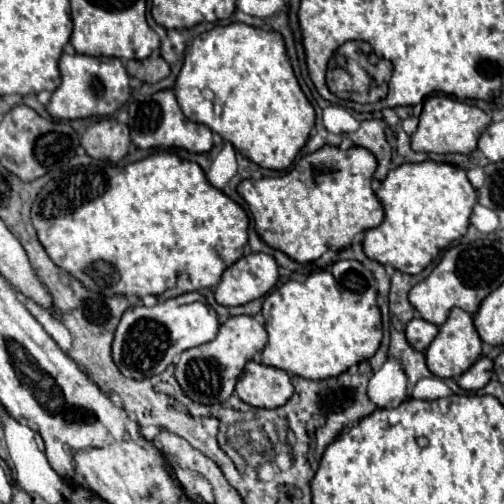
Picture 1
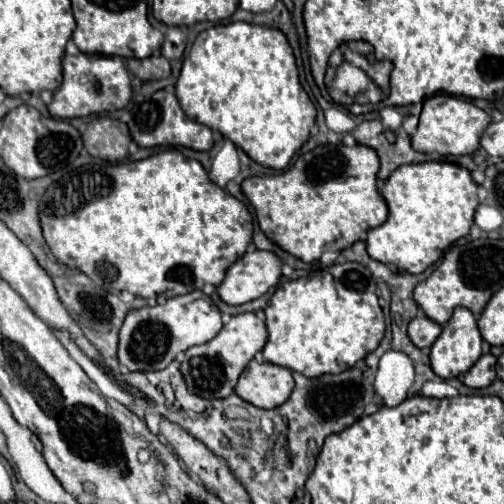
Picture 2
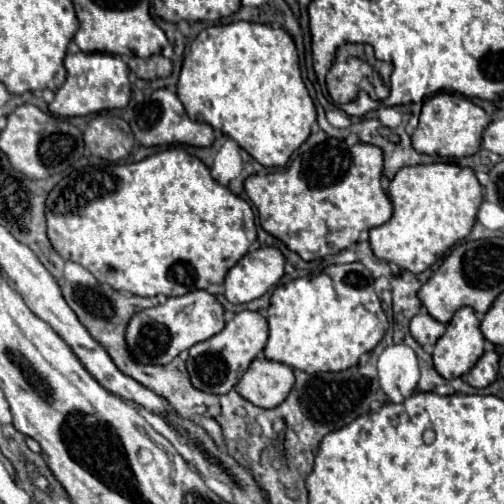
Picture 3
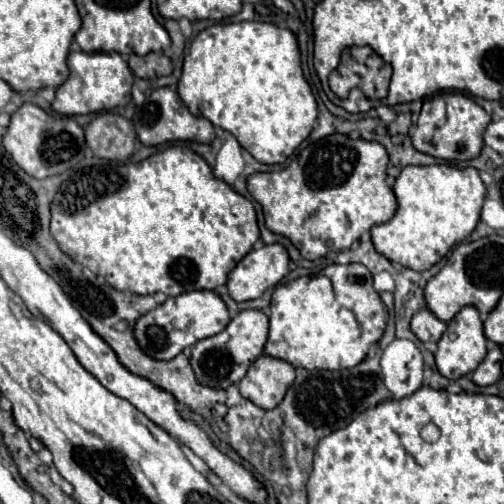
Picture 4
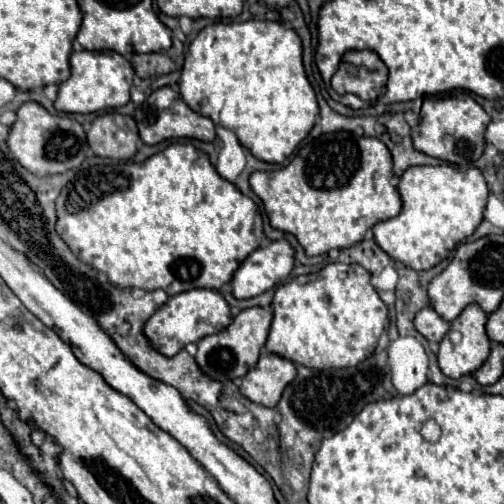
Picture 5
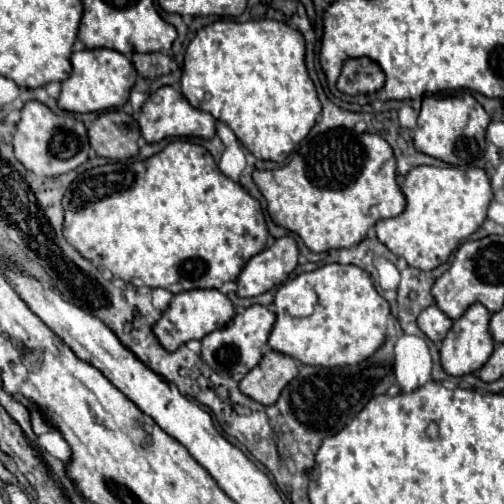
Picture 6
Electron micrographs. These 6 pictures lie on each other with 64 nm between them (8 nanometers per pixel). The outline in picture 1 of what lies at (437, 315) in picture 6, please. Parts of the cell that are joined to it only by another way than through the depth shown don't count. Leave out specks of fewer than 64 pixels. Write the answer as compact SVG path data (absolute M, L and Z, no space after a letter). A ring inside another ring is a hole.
M412 318L406 326L406 340L418 352L424 352L436 334L438 334L438 328L422 318Z

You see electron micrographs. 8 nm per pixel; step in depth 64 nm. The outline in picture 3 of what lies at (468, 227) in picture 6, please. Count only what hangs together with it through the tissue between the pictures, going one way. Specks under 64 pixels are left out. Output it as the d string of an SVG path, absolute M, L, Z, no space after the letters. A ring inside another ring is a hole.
M444 162L400 168L386 194L392 200L394 212L386 224L370 230L370 248L376 258L414 274L424 272L458 240L470 234L482 202L482 186L474 172Z

